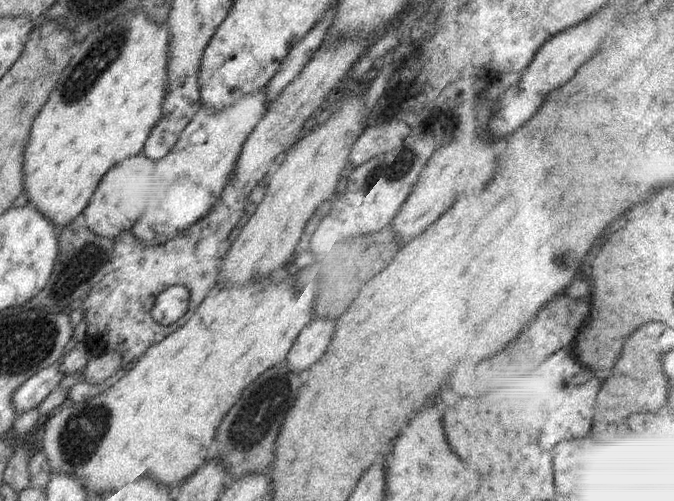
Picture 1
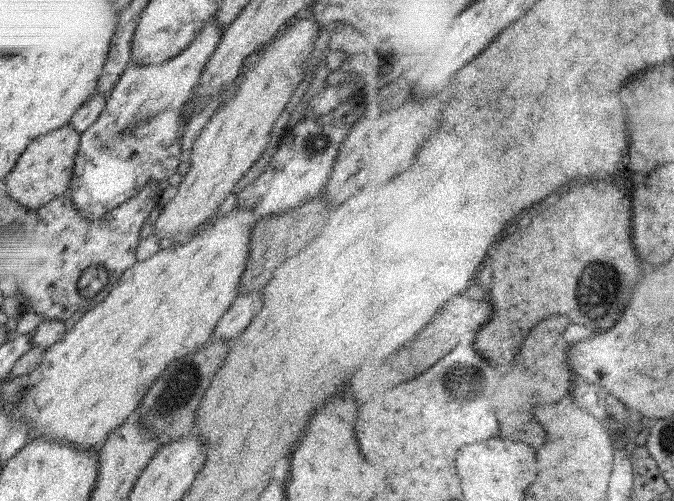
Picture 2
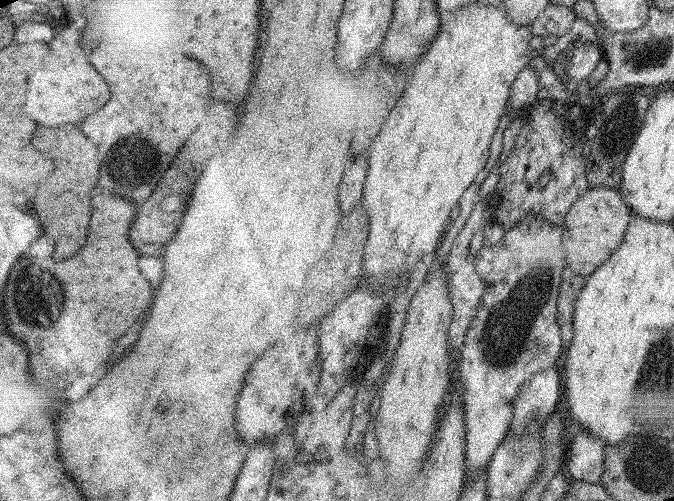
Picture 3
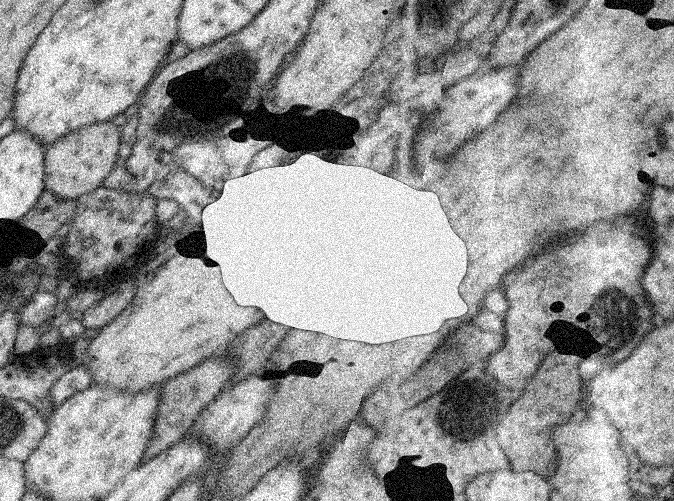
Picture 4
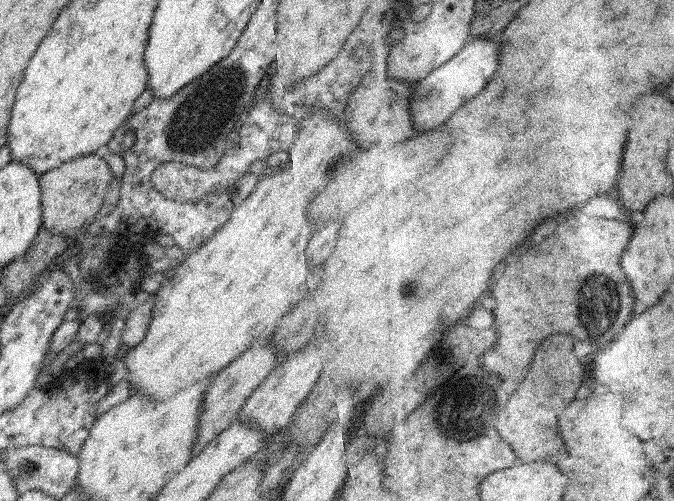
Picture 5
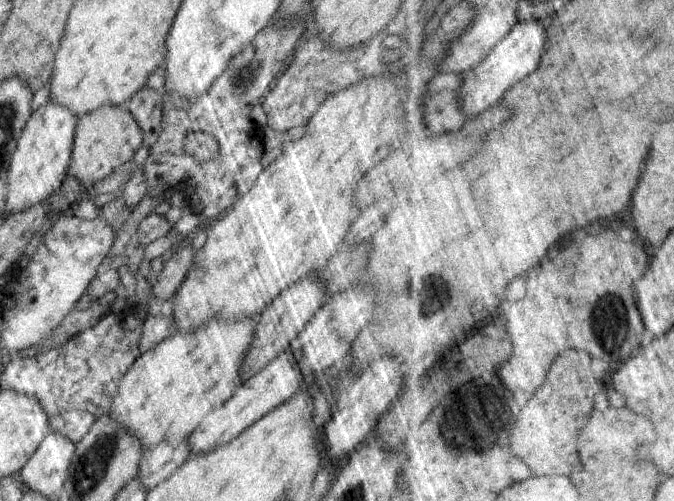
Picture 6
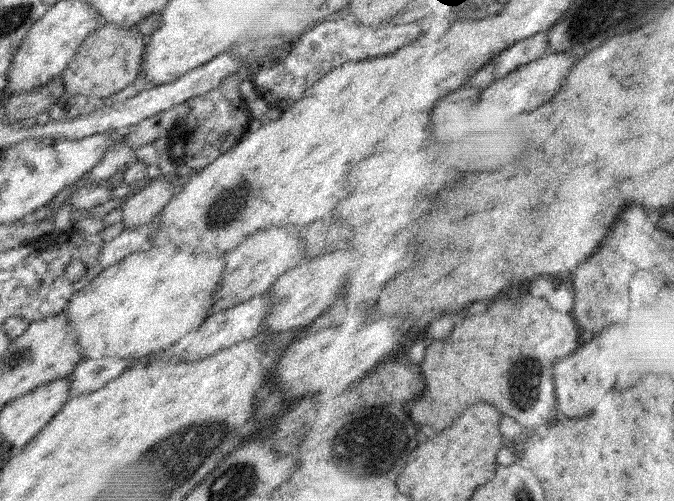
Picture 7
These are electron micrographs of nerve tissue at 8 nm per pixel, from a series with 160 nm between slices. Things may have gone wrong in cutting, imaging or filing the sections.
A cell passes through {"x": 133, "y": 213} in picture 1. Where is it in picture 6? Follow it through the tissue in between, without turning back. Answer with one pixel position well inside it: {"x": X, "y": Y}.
{"x": 108, "y": 137}

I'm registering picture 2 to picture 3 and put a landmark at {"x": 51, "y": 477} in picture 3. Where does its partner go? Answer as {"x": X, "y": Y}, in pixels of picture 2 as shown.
{"x": 645, "y": 117}

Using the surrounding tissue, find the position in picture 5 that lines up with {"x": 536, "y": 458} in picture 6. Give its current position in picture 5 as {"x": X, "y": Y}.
{"x": 522, "y": 447}

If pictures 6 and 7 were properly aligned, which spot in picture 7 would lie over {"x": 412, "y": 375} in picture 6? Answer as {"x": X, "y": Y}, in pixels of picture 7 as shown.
{"x": 330, "y": 382}

